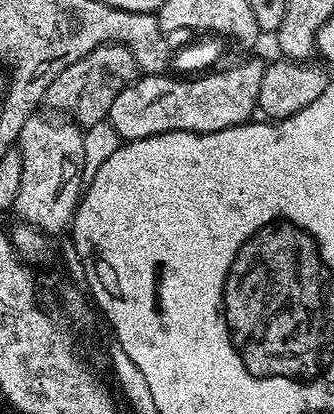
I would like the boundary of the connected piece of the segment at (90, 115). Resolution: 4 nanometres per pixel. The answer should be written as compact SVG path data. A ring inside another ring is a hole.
M100 45L95 47L95 51L83 55L79 63L71 63L71 67L59 71L59 75L53 77L51 87L45 89L44 104L58 109L61 112L58 114L78 126L97 125L108 118L111 103L115 103L118 95L133 84L138 76L135 55L131 55L126 45Z

